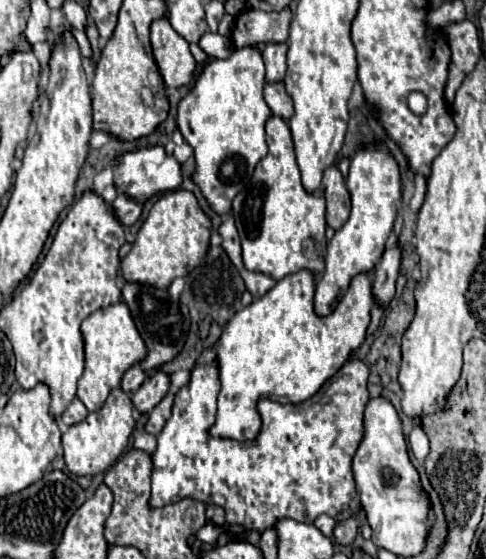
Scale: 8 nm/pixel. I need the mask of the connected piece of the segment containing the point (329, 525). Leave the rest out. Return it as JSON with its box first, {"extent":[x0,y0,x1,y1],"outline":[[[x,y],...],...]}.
{"extent":[314,514,336,536],"outline":[[[322,514],[322,516],[318,516],[316,518],[316,522],[314,522],[314,526],[324,534],[324,536],[332,536],[332,532],[334,532],[334,526],[336,526],[336,522],[334,522],[334,518],[330,518],[330,516],[326,516],[326,514]]]}

